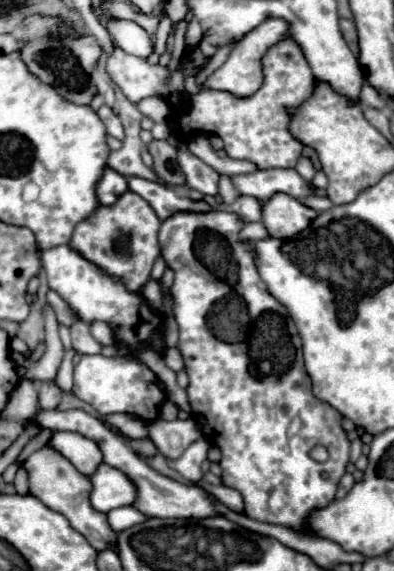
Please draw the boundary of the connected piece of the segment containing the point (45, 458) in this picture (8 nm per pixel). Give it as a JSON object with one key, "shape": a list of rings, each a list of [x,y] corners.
{"shape":[[[45,444],[23,462],[23,468],[27,470],[29,476],[29,494],[39,498],[47,508],[63,514],[69,520],[69,524],[79,534],[83,534],[95,550],[105,550],[107,546],[113,546],[117,550],[115,546],[117,534],[111,530],[107,516],[99,514],[97,510],[91,510],[91,504],[87,502],[87,490],[91,490],[91,482],[87,482],[87,476],[79,474],[75,466],[67,462],[67,458],[63,458],[55,448]]]}

